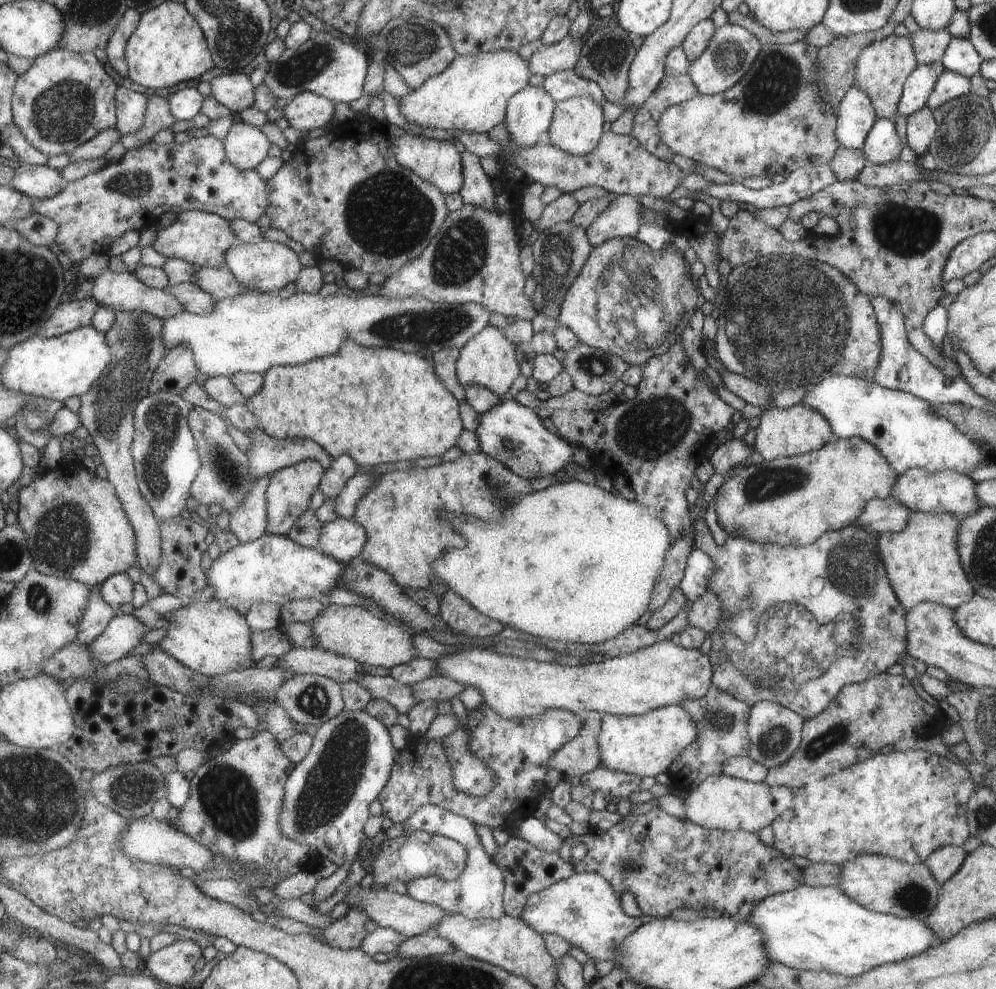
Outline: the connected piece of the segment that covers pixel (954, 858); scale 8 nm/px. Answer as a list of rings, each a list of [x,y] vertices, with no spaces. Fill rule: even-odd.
[[[948,845],[937,850],[924,864],[928,866],[932,876],[935,876],[935,880],[942,886],[963,867],[967,854],[961,846]]]

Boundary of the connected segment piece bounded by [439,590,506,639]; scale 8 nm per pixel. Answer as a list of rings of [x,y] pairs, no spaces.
[[[452,590],[443,595],[439,616],[454,633],[462,633],[474,639],[496,636],[506,628],[472,608],[472,605],[456,596]]]

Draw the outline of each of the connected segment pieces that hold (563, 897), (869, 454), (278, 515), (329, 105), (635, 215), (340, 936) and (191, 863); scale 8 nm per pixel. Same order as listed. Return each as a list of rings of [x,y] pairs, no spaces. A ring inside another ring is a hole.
[[[575,873],[540,892],[532,892],[519,918],[542,936],[553,933],[568,940],[571,947],[580,948],[590,960],[612,960],[614,963],[620,958],[616,954],[616,944],[643,924],[640,917],[632,918],[623,912],[621,894],[597,873]]]
[[[838,437],[816,451],[792,457],[780,456],[750,464],[734,477],[726,475],[726,481],[716,494],[716,516],[722,530],[732,538],[744,538],[766,547],[811,545],[825,532],[841,530],[855,523],[873,499],[891,496],[892,484],[896,483],[898,476],[887,458],[870,442],[860,437]]]
[[[304,460],[299,464],[294,464],[271,475],[266,500],[268,500],[268,524],[266,528],[267,534],[280,534],[287,536],[288,532],[295,527],[295,523],[308,510],[308,502],[312,498],[312,494],[319,488],[320,480],[323,479],[326,470],[316,460]]]
[[[311,91],[300,92],[284,108],[290,127],[308,132],[324,127],[332,121],[336,104],[324,96]]]
[[[618,195],[612,197],[610,206],[588,226],[586,236],[592,250],[596,250],[596,246],[617,237],[635,239],[639,235],[640,224],[643,224],[642,205],[638,197]]]
[[[350,908],[348,914],[340,920],[333,921],[326,930],[322,930],[320,937],[331,947],[338,949],[359,949],[362,940],[366,938],[366,922],[368,914],[364,910]]]
[[[150,815],[132,823],[132,828],[122,838],[124,852],[136,860],[144,860],[148,864],[162,864],[163,866],[176,866],[178,869],[190,868],[194,872],[204,873],[209,868],[215,868],[214,855],[210,848],[196,842],[194,838],[172,828],[166,819],[157,820]]]

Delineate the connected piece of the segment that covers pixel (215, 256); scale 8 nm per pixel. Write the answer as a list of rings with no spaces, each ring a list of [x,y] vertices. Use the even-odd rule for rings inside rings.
[[[182,210],[172,226],[162,228],[154,240],[154,249],[164,257],[180,258],[199,267],[220,268],[226,266],[224,252],[237,245],[236,233],[232,232],[231,222],[218,214],[200,210]]]

